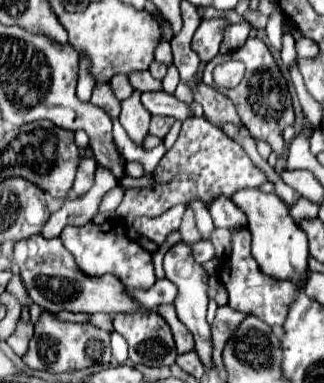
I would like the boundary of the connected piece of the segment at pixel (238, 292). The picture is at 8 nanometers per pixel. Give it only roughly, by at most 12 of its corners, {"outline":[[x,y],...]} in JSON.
{"outline":[[232,232],[218,278],[230,308],[284,324],[298,284],[266,276],[250,234]]}

